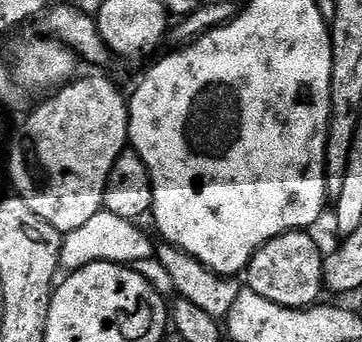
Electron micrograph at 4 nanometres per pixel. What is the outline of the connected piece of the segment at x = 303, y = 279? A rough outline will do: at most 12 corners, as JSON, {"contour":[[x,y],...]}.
{"contour":[[289,230],[244,271],[256,296],[304,310],[324,294],[324,250]]}

